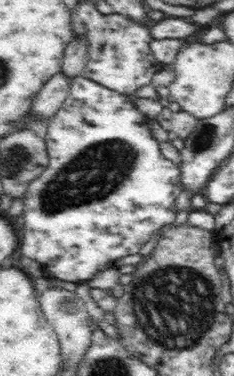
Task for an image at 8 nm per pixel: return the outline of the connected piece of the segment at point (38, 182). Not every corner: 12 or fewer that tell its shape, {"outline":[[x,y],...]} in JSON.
{"outline":[[74,76],[19,250],[81,283],[174,222],[179,163]]}

